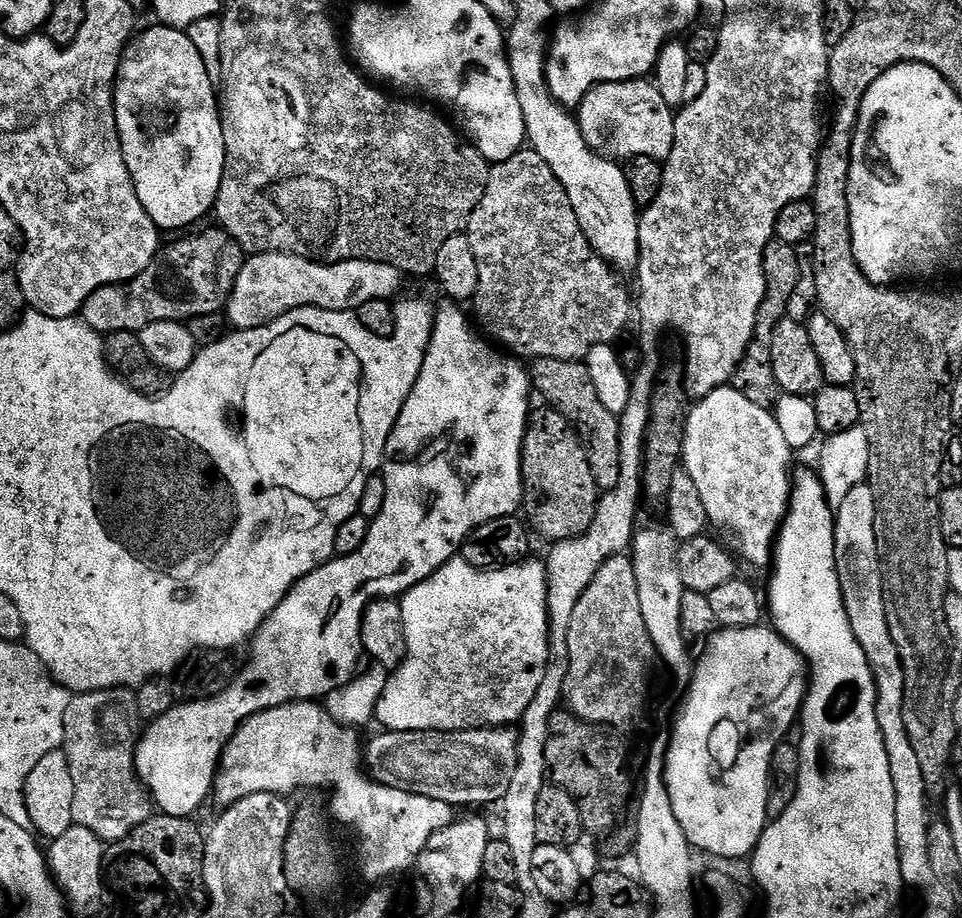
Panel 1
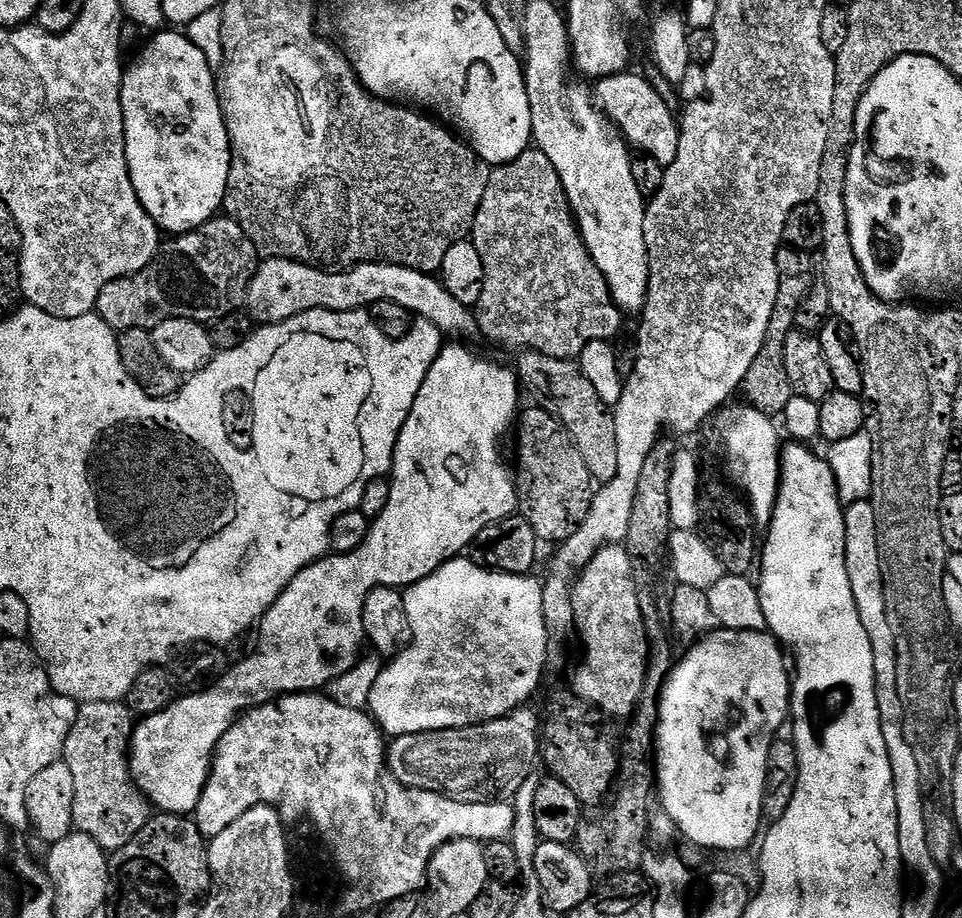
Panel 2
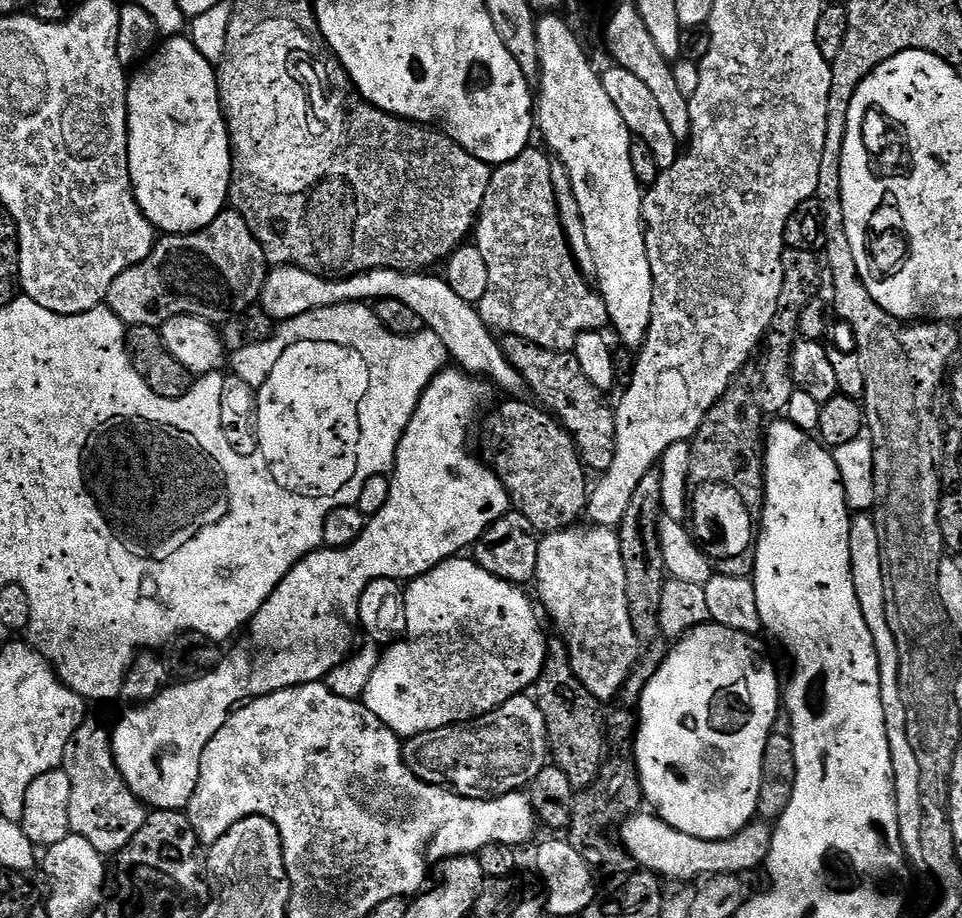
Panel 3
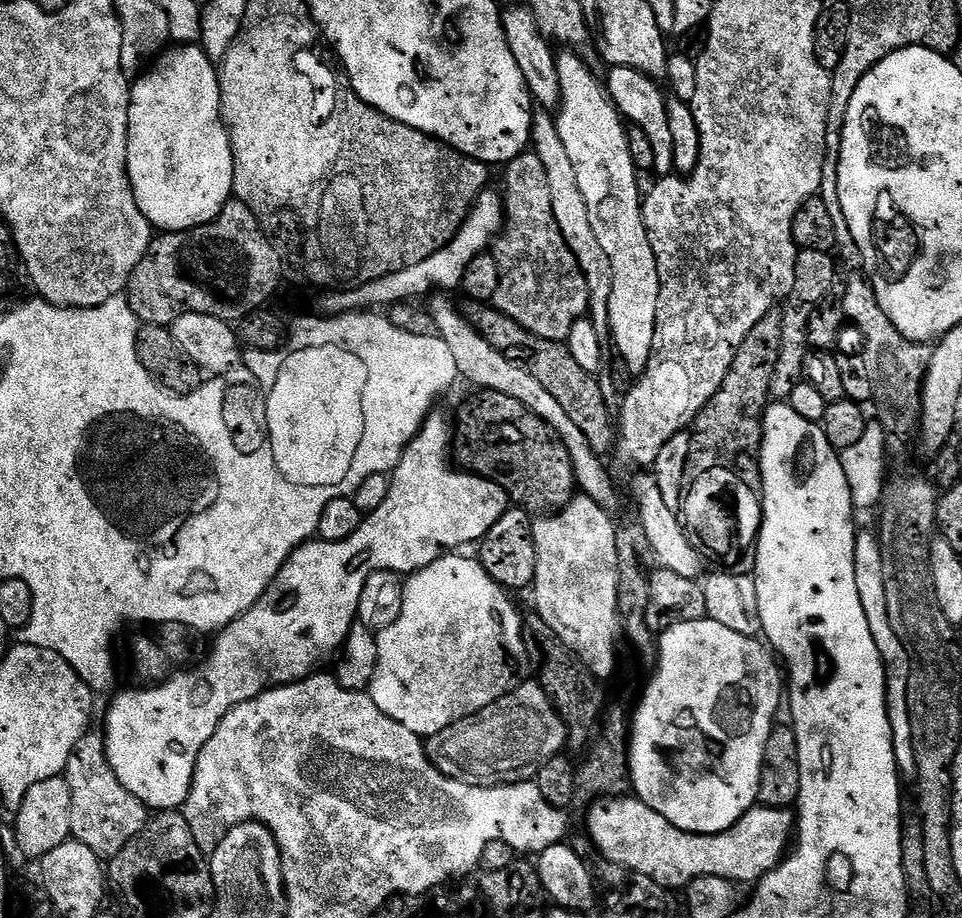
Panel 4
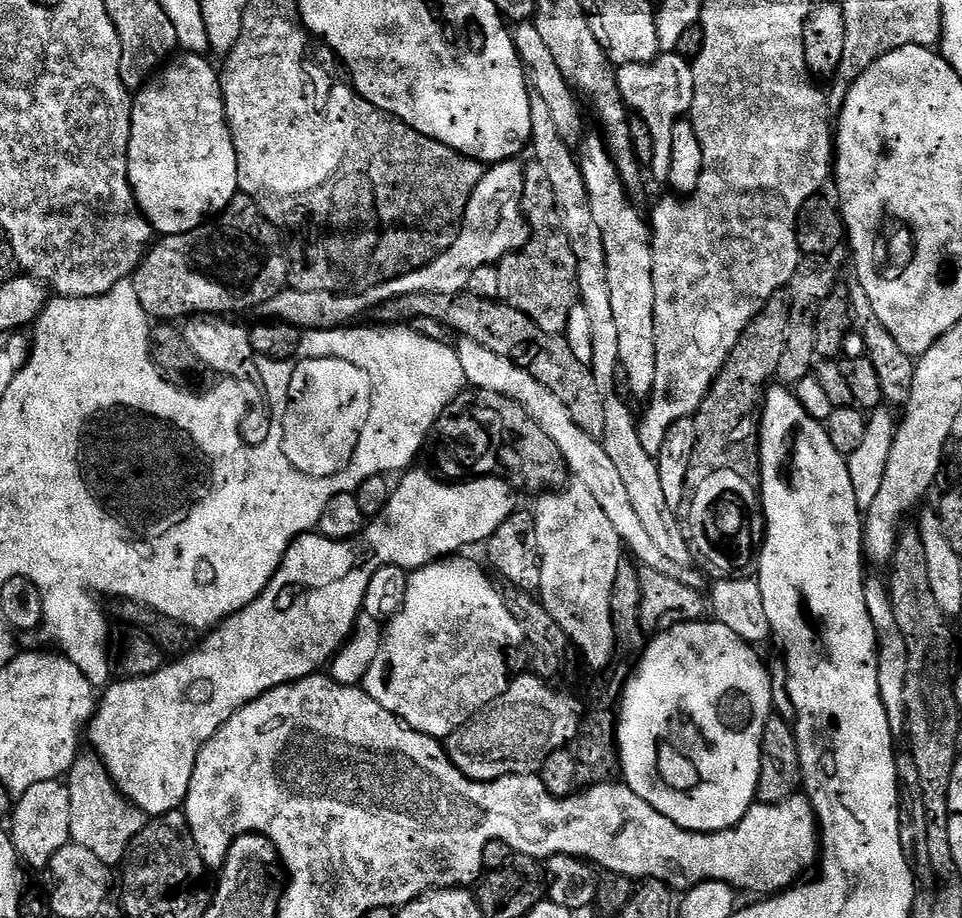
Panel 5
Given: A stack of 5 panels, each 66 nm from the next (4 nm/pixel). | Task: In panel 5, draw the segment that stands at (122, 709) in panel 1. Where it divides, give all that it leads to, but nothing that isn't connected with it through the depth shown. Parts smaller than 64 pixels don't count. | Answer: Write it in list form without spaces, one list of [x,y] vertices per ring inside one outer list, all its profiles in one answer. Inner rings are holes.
[[[95,754],[77,755],[66,777],[70,790],[71,843],[86,846],[109,866],[119,865],[128,855],[132,840],[144,828],[146,813],[125,798],[109,776],[100,757]]]

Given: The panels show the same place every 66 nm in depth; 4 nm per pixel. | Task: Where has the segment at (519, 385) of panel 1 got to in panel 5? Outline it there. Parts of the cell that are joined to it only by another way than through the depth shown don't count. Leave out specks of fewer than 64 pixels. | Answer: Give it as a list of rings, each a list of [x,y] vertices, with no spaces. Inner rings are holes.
[[[408,470],[408,471],[405,471],[405,472],[404,472],[404,473],[403,473],[403,475],[401,475],[401,476],[400,476],[400,477],[399,477],[399,479],[397,479],[397,480],[400,480],[400,479],[401,479],[401,480],[400,480],[400,481],[398,481],[398,482],[397,482],[397,484],[394,484],[394,487],[393,487],[393,488],[392,488],[392,489],[391,489],[391,491],[389,491],[389,494],[388,494],[388,505],[387,505],[387,506],[385,506],[385,508],[383,508],[383,510],[382,510],[382,511],[381,511],[381,512],[379,512],[379,514],[378,514],[378,515],[376,515],[376,516],[374,516],[374,517],[371,517],[371,520],[370,520],[370,522],[368,522],[368,523],[366,523],[366,518],[365,518],[365,516],[364,516],[364,515],[363,515],[363,514],[362,514],[362,509],[360,509],[360,507],[359,507],[359,506],[358,506],[358,502],[357,502],[357,501],[356,501],[356,498],[355,498],[355,495],[353,495],[353,493],[351,493],[351,492],[347,492],[347,493],[346,493],[346,494],[338,494],[338,498],[330,498],[330,502],[326,502],[326,510],[322,510],[322,518],[321,518],[321,519],[320,519],[320,523],[319,523],[319,525],[318,525],[318,532],[321,532],[321,534],[322,534],[322,535],[324,535],[324,536],[316,536],[316,535],[317,535],[317,534],[305,534],[305,535],[302,535],[302,536],[297,536],[297,537],[296,537],[296,540],[295,540],[295,541],[294,541],[294,542],[293,542],[293,543],[292,543],[292,545],[291,545],[291,546],[289,546],[289,547],[288,547],[288,553],[287,553],[287,554],[286,554],[286,555],[285,555],[285,556],[284,556],[284,557],[283,557],[283,558],[282,558],[282,562],[281,562],[281,563],[280,563],[280,568],[279,568],[279,570],[278,570],[278,571],[276,571],[276,573],[275,573],[275,574],[273,574],[273,576],[272,576],[272,577],[271,577],[271,578],[270,578],[270,582],[269,582],[269,583],[268,583],[268,584],[267,584],[267,586],[266,586],[266,587],[265,587],[265,588],[264,588],[264,589],[263,589],[263,590],[262,590],[262,594],[261,594],[261,595],[260,595],[260,596],[259,596],[259,597],[258,597],[258,598],[254,598],[254,602],[250,602],[250,606],[246,606],[246,607],[245,607],[245,608],[244,608],[244,609],[242,609],[242,611],[240,611],[240,612],[236,612],[236,613],[234,613],[234,615],[233,615],[233,616],[228,616],[228,617],[227,617],[227,618],[225,618],[225,620],[223,620],[223,622],[222,622],[222,623],[220,623],[220,624],[217,624],[217,625],[216,625],[216,627],[215,627],[215,628],[213,628],[213,629],[211,629],[211,631],[209,631],[209,632],[208,632],[208,633],[207,633],[207,635],[205,635],[205,636],[208,636],[208,637],[206,637],[206,638],[205,638],[205,640],[204,640],[204,641],[202,641],[202,642],[201,642],[201,644],[200,644],[200,648],[199,648],[199,644],[198,644],[198,646],[196,646],[196,647],[193,647],[193,648],[192,648],[192,649],[191,649],[191,650],[189,650],[189,651],[187,651],[187,652],[185,652],[185,653],[184,653],[184,655],[183,655],[183,656],[181,656],[181,657],[179,657],[179,658],[176,658],[176,659],[173,659],[173,660],[172,660],[172,661],[171,661],[171,662],[168,662],[168,663],[165,663],[165,665],[164,665],[164,667],[163,667],[163,668],[160,668],[160,669],[159,669],[159,670],[157,670],[157,671],[156,671],[156,672],[155,672],[155,673],[154,673],[154,674],[150,674],[150,675],[149,675],[149,676],[134,676],[134,677],[131,677],[131,678],[120,678],[120,679],[117,679],[117,681],[118,681],[118,682],[117,682],[117,684],[115,684],[115,682],[112,682],[112,683],[109,683],[109,684],[108,684],[108,685],[107,685],[107,687],[105,687],[105,688],[104,688],[104,689],[103,689],[103,692],[102,692],[102,695],[101,695],[101,696],[100,696],[100,697],[99,697],[99,700],[98,700],[98,707],[97,707],[97,709],[96,709],[96,715],[95,715],[95,716],[93,716],[93,717],[92,717],[92,719],[91,719],[91,721],[90,721],[90,723],[89,723],[89,725],[88,725],[88,727],[87,727],[87,729],[86,729],[86,740],[87,740],[87,743],[88,743],[88,740],[89,740],[89,742],[90,742],[90,743],[92,743],[92,748],[91,748],[91,751],[92,751],[92,752],[93,752],[93,753],[95,753],[95,755],[97,755],[97,756],[99,756],[99,757],[100,757],[100,761],[101,761],[101,763],[103,763],[103,764],[104,764],[104,769],[106,769],[106,770],[107,770],[107,772],[108,772],[108,776],[109,776],[109,778],[110,778],[110,779],[111,779],[111,780],[112,780],[112,781],[113,781],[113,782],[115,782],[115,784],[116,784],[116,787],[117,787],[117,788],[119,788],[119,790],[120,790],[120,792],[121,792],[121,794],[122,794],[122,795],[123,795],[123,796],[124,796],[124,797],[125,797],[125,798],[127,798],[127,800],[130,800],[130,801],[132,801],[132,803],[133,803],[133,804],[135,804],[135,805],[136,805],[136,807],[138,807],[138,808],[140,808],[140,809],[141,809],[141,810],[142,810],[142,811],[144,811],[144,812],[145,812],[145,813],[146,813],[146,814],[147,814],[147,815],[148,815],[148,816],[149,816],[149,817],[152,817],[152,818],[155,818],[155,817],[158,817],[158,816],[165,816],[165,814],[167,814],[167,812],[174,812],[174,811],[177,811],[177,809],[179,809],[179,808],[180,808],[180,807],[181,807],[181,805],[183,805],[183,803],[184,803],[184,800],[185,800],[185,798],[186,798],[186,797],[188,797],[188,791],[189,791],[189,790],[190,790],[190,778],[191,778],[191,777],[192,777],[192,775],[193,775],[193,774],[194,774],[194,766],[195,766],[195,765],[196,765],[196,759],[197,759],[197,758],[198,758],[198,754],[199,754],[199,753],[200,753],[200,751],[201,751],[201,750],[203,750],[203,748],[204,748],[204,743],[205,743],[205,742],[207,742],[207,740],[208,740],[208,739],[210,739],[210,737],[212,737],[212,735],[213,735],[213,734],[215,734],[215,733],[216,733],[216,732],[217,732],[217,731],[218,731],[218,729],[220,729],[220,728],[221,728],[221,726],[223,726],[223,725],[224,725],[224,723],[226,723],[226,721],[228,721],[228,720],[229,720],[229,719],[230,719],[230,717],[231,717],[231,716],[232,716],[232,715],[234,715],[234,714],[235,714],[235,712],[236,712],[236,711],[238,711],[238,709],[240,709],[240,708],[245,708],[245,706],[247,706],[247,705],[248,705],[248,704],[249,704],[249,703],[250,703],[250,702],[254,702],[254,701],[255,701],[255,700],[257,700],[257,699],[258,699],[258,697],[259,697],[259,696],[261,696],[261,695],[262,695],[262,694],[266,694],[266,693],[267,693],[267,692],[269,692],[269,691],[270,691],[270,690],[274,690],[274,689],[275,689],[275,688],[277,688],[277,687],[278,687],[278,686],[282,686],[282,685],[283,685],[283,684],[292,684],[292,683],[293,683],[293,682],[295,682],[295,680],[301,680],[301,679],[302,679],[302,678],[306,678],[306,677],[307,677],[307,676],[310,676],[310,675],[313,675],[313,674],[316,674],[316,673],[319,673],[319,672],[320,672],[320,671],[321,671],[321,669],[323,669],[323,668],[320,668],[320,667],[322,667],[322,666],[323,666],[323,664],[324,664],[324,667],[325,667],[325,665],[327,665],[327,664],[328,664],[328,663],[329,663],[329,661],[331,661],[331,659],[332,659],[332,657],[333,657],[333,656],[335,656],[335,655],[336,655],[336,653],[337,653],[337,652],[339,652],[339,651],[340,651],[340,647],[341,647],[341,646],[343,646],[343,644],[346,644],[346,643],[348,643],[348,638],[349,638],[349,636],[351,636],[351,635],[352,635],[352,629],[353,629],[353,628],[355,628],[355,626],[356,626],[356,620],[357,620],[357,619],[358,619],[358,618],[359,618],[359,616],[361,616],[361,614],[362,614],[362,609],[363,609],[363,607],[364,607],[364,595],[365,595],[365,594],[366,594],[366,586],[370,586],[370,578],[371,578],[371,577],[372,577],[372,575],[374,575],[374,574],[375,574],[375,572],[377,572],[377,571],[378,571],[378,570],[379,570],[379,569],[380,569],[380,568],[381,568],[381,567],[382,567],[382,566],[390,566],[390,565],[391,565],[391,564],[393,564],[393,565],[394,565],[394,566],[398,566],[398,567],[399,567],[399,568],[406,568],[406,569],[409,569],[409,570],[415,570],[415,569],[418,569],[418,568],[424,568],[424,567],[426,567],[426,566],[427,566],[427,564],[431,564],[431,563],[433,563],[433,562],[439,562],[439,561],[441,561],[441,560],[443,560],[443,559],[445,559],[445,558],[448,558],[448,557],[451,557],[451,556],[452,556],[452,555],[453,555],[453,554],[456,554],[456,553],[459,553],[459,552],[456,552],[456,551],[458,551],[458,550],[459,550],[459,548],[468,548],[468,547],[470,547],[470,546],[471,546],[471,544],[480,544],[480,545],[483,545],[483,544],[484,544],[484,543],[485,543],[485,542],[487,542],[487,541],[488,541],[488,539],[489,539],[489,538],[491,538],[491,536],[492,536],[492,535],[493,535],[493,534],[494,534],[494,530],[498,530],[498,526],[502,526],[502,522],[506,522],[506,518],[510,518],[510,517],[511,517],[511,516],[512,516],[512,513],[513,513],[513,512],[515,512],[515,511],[517,511],[517,508],[518,508],[518,504],[516,504],[516,496],[517,496],[517,493],[516,493],[516,492],[515,492],[515,491],[514,491],[514,489],[513,489],[513,487],[512,487],[512,485],[511,485],[511,484],[509,484],[509,483],[508,483],[508,481],[507,481],[507,480],[505,480],[505,479],[503,479],[503,478],[501,478],[501,477],[498,477],[498,476],[481,476],[481,477],[479,477],[479,478],[473,478],[473,479],[471,479],[471,480],[469,480],[469,481],[467,481],[467,482],[445,482],[445,481],[444,481],[444,480],[443,480],[443,479],[440,479],[440,478],[437,478],[437,477],[436,477],[436,476],[435,476],[435,475],[433,475],[433,476],[434,476],[434,477],[432,477],[432,476],[431,476],[431,474],[430,474],[430,473],[428,473],[428,472],[412,472],[412,471],[413,471],[413,470]],[[435,479],[436,479],[436,480],[435,480]],[[443,483],[444,483],[444,484],[443,484]],[[515,495],[516,495],[516,496],[515,496]],[[364,524],[368,524],[368,525],[366,525],[366,526],[365,526],[365,528],[364,528]],[[363,528],[364,528],[364,533],[362,533],[362,534],[361,534],[361,536],[356,536],[356,535],[358,535],[358,534],[359,534],[359,532],[360,532],[360,531],[362,531],[362,530],[363,530]],[[351,536],[356,536],[356,537],[354,537],[354,538],[353,538],[353,540],[352,540],[352,548],[351,548],[351,546],[350,546],[350,545],[348,545],[348,544],[347,544],[347,542],[346,542],[346,541],[344,541],[344,540],[348,540],[348,539],[350,539],[350,538],[351,538]],[[104,691],[105,691],[105,692],[104,692]]]

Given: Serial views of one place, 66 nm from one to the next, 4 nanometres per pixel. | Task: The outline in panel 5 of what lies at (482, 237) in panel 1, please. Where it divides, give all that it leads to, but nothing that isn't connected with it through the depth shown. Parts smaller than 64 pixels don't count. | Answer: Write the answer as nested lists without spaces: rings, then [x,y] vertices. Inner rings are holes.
[[[535,162],[524,169],[524,185],[522,186],[522,210],[528,221],[530,235],[526,246],[518,252],[504,256],[498,265],[498,300],[501,304],[514,306],[514,310],[522,310],[526,318],[530,318],[546,334],[559,336],[566,330],[566,322],[570,318],[570,310],[578,302],[578,266],[574,258],[574,250],[568,241],[566,230],[560,224],[560,215],[554,202],[554,190],[546,169]]]

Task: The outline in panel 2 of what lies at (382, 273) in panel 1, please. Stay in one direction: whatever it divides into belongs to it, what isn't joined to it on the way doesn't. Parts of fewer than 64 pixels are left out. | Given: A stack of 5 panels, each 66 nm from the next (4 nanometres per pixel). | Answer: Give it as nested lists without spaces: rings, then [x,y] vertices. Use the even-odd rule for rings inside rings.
[[[268,258],[257,267],[252,280],[248,284],[246,297],[246,312],[257,325],[281,324],[292,316],[303,312],[309,312],[315,308],[325,308],[331,312],[354,312],[357,310],[371,309],[372,305],[385,300],[386,302],[398,302],[413,317],[428,320],[445,337],[464,338],[460,336],[476,336],[476,317],[473,309],[467,304],[458,302],[450,290],[441,284],[435,275],[418,270],[410,270],[406,266],[397,264],[358,264],[355,268],[347,270],[325,270],[320,267],[312,267],[294,260],[283,260],[281,258]]]

